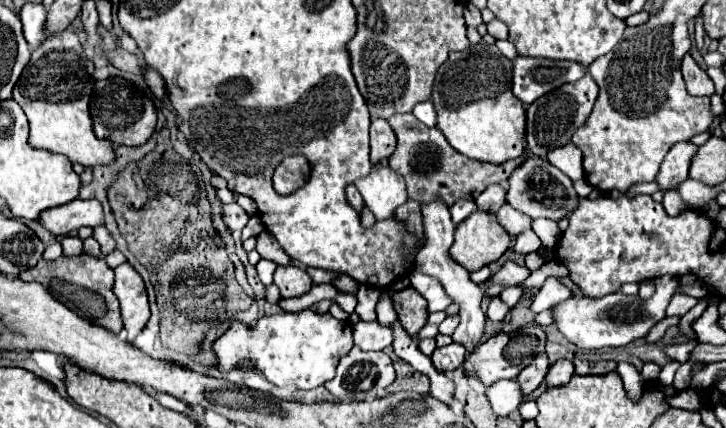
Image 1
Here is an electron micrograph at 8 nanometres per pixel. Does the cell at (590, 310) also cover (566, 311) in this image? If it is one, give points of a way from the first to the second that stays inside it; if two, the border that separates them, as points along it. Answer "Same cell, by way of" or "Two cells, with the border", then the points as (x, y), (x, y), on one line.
Same cell, by way of (578, 316)

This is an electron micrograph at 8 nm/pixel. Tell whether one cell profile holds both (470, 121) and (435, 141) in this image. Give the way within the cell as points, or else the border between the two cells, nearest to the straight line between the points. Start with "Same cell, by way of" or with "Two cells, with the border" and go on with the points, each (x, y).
Two cells, with the border (436, 127), (443, 133), (447, 142), (455, 150), (463, 154), (463, 156), (467, 156), (467, 158), (492, 165), (503, 164), (503, 162), (509, 160)

